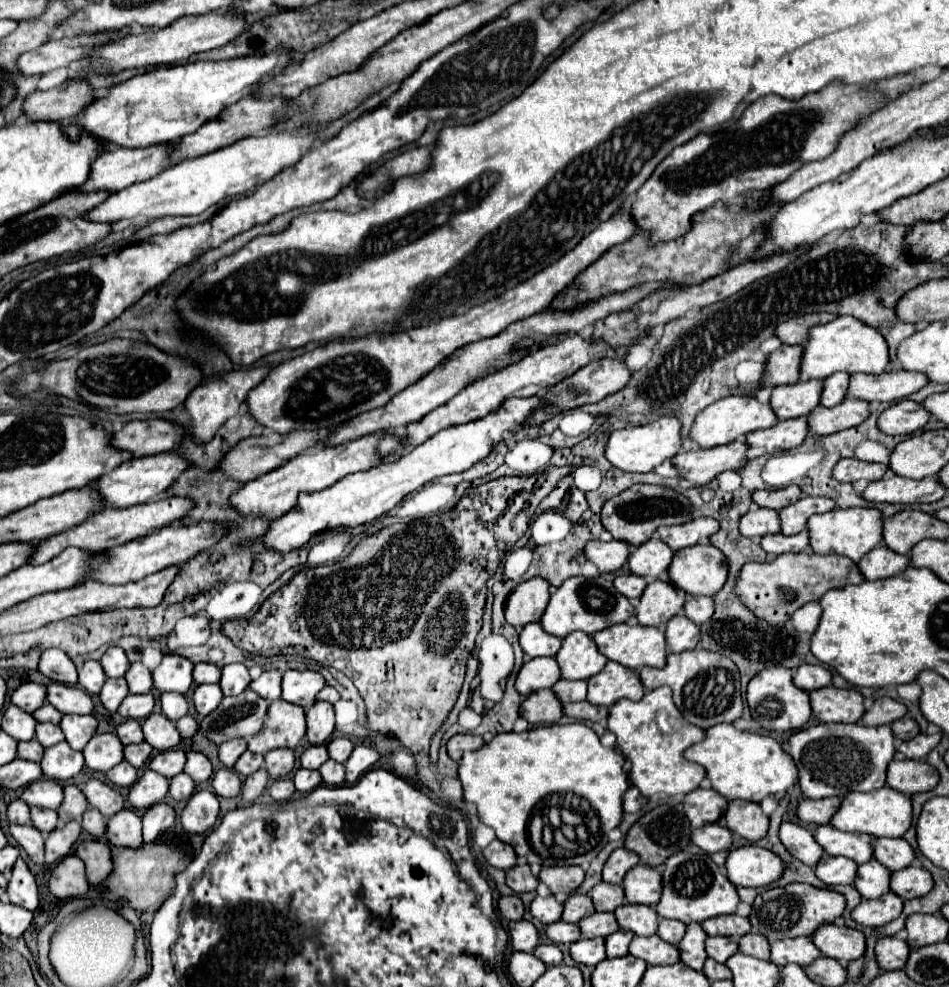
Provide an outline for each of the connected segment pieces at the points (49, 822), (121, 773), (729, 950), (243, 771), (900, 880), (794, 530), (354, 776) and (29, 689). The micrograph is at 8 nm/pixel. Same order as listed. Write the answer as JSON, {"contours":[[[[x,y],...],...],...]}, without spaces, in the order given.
{"contours":[[[[31,808],[31,824],[33,824],[41,834],[49,834],[49,832],[57,826],[57,812],[55,812],[55,810]]],[[[119,762],[105,776],[115,786],[131,786],[137,780],[137,768],[129,766],[129,762]]],[[[713,936],[713,938],[705,940],[705,952],[709,958],[723,964],[729,956],[733,956],[737,952],[737,944],[725,936]]],[[[247,750],[247,752],[243,752],[243,754],[239,756],[239,760],[235,762],[233,770],[235,770],[237,774],[241,774],[241,776],[249,776],[249,774],[257,772],[261,766],[263,766],[263,756],[261,756],[261,754],[251,754],[251,752]]],[[[909,866],[909,868],[903,868],[903,870],[891,874],[889,888],[901,900],[919,898],[921,894],[927,894],[933,888],[931,874],[927,870],[923,870],[921,866]]],[[[803,496],[795,504],[789,504],[779,512],[781,534],[785,534],[785,536],[799,534],[801,530],[805,530],[805,522],[807,522],[809,516],[823,514],[823,512],[829,512],[833,508],[835,506],[833,506],[833,502],[829,502],[829,498]]],[[[355,746],[351,758],[345,762],[345,782],[355,784],[375,762],[379,754],[375,748],[369,746]]],[[[25,682],[11,694],[11,704],[29,714],[41,708],[43,702],[45,702],[45,686],[35,682]]]]}

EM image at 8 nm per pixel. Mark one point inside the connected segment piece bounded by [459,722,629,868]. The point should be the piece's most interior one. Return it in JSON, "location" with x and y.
{"location":[508,777]}

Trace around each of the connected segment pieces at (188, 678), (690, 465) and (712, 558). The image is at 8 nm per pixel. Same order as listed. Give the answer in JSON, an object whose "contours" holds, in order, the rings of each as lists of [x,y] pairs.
{"contours":[[[[165,654],[161,664],[151,672],[153,688],[159,692],[185,694],[193,684],[193,662],[181,656]]],[[[737,440],[725,446],[681,452],[673,456],[671,464],[679,470],[679,478],[691,482],[693,486],[705,486],[725,470],[739,470],[745,462],[745,454],[745,442]]],[[[711,544],[677,550],[667,570],[669,582],[693,596],[713,596],[727,578],[725,556]]]]}

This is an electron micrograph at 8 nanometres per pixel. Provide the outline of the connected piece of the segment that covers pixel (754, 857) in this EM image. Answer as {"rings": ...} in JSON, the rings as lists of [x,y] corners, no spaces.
{"rings":[[[741,846],[731,850],[725,862],[727,878],[733,886],[763,888],[783,874],[783,862],[773,852],[759,846]]]}

